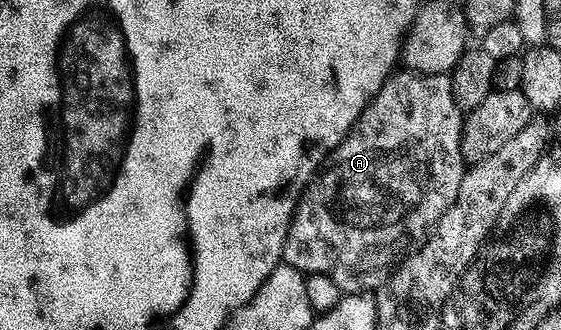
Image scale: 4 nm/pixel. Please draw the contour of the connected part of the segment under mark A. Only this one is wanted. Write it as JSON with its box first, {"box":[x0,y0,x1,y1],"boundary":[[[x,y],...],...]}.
{"box":[283,71,466,294],"boundary":[[[396,71],[384,82],[372,97],[368,98],[368,105],[361,111],[352,130],[338,143],[336,149],[328,154],[323,165],[312,174],[303,193],[296,198],[296,210],[292,215],[292,222],[288,227],[288,234],[284,240],[283,264],[300,270],[301,273],[322,273],[329,276],[340,289],[341,294],[367,293],[375,291],[384,284],[388,274],[396,268],[398,262],[409,251],[421,246],[429,240],[432,228],[442,219],[442,215],[454,203],[458,195],[458,187],[464,178],[466,168],[462,159],[460,146],[460,126],[462,124],[462,110],[456,105],[452,94],[451,76],[443,73],[419,74],[411,71]]]}

